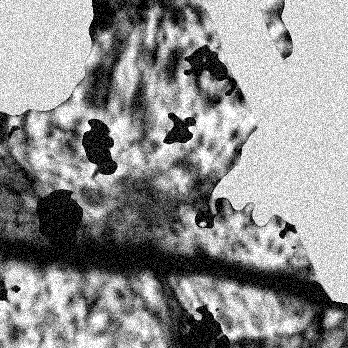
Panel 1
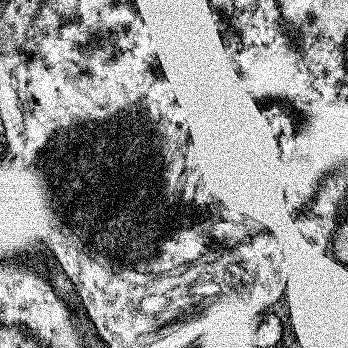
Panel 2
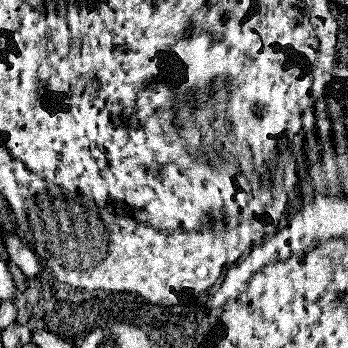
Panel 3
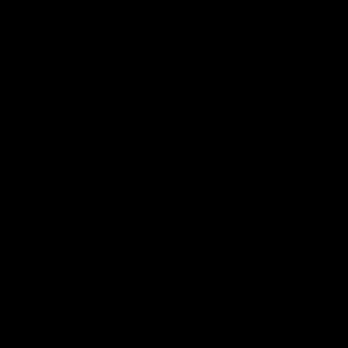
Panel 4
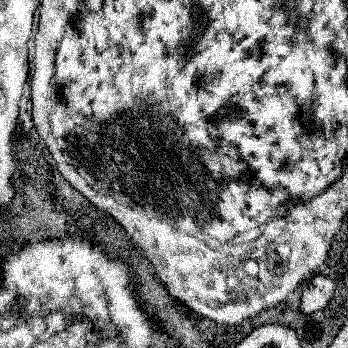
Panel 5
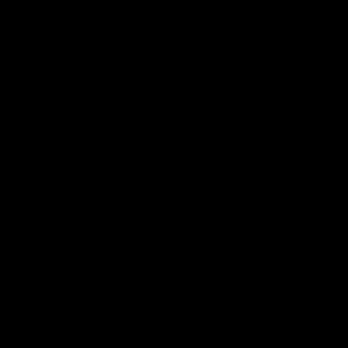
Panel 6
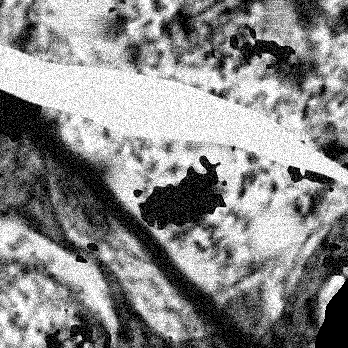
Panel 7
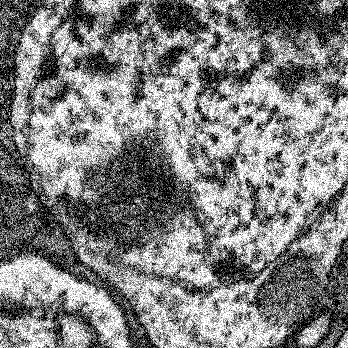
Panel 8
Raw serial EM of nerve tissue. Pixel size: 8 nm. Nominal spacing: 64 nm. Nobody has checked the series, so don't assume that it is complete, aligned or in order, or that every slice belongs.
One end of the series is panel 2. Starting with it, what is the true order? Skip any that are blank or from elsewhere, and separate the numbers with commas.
2, 5, 7, 8, 1, 3

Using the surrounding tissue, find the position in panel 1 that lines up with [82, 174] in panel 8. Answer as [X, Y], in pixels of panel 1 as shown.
[80, 195]

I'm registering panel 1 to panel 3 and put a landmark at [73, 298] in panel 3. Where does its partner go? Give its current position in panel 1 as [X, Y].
[298, 347]

